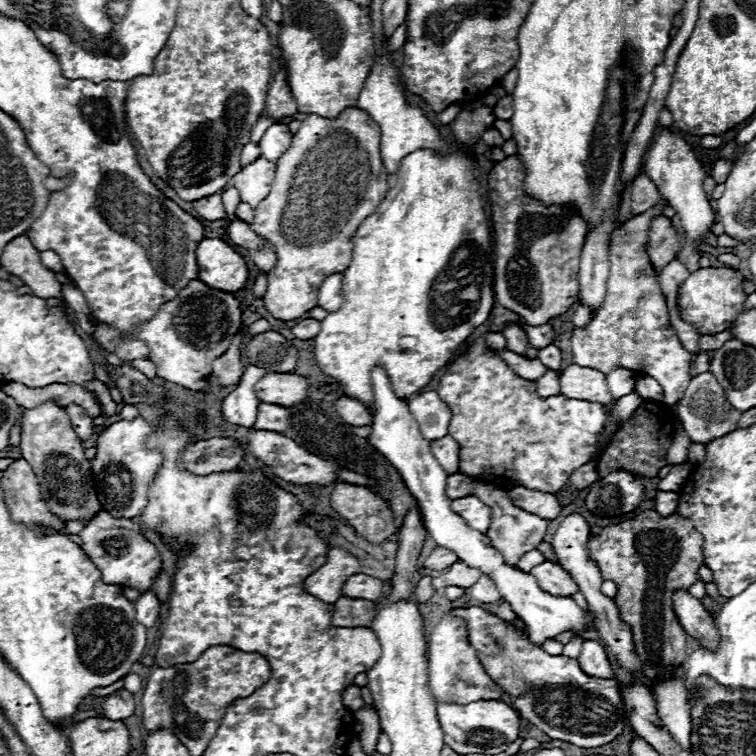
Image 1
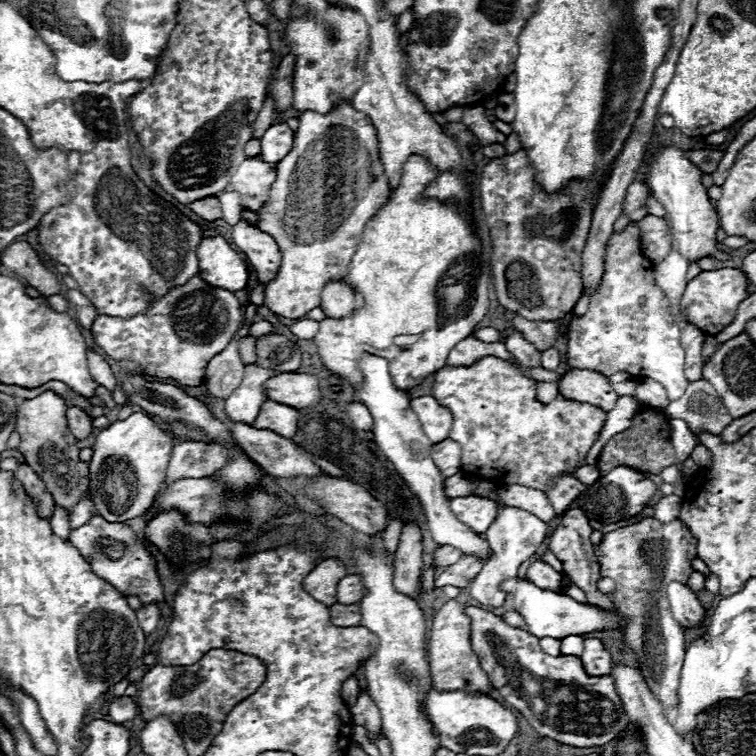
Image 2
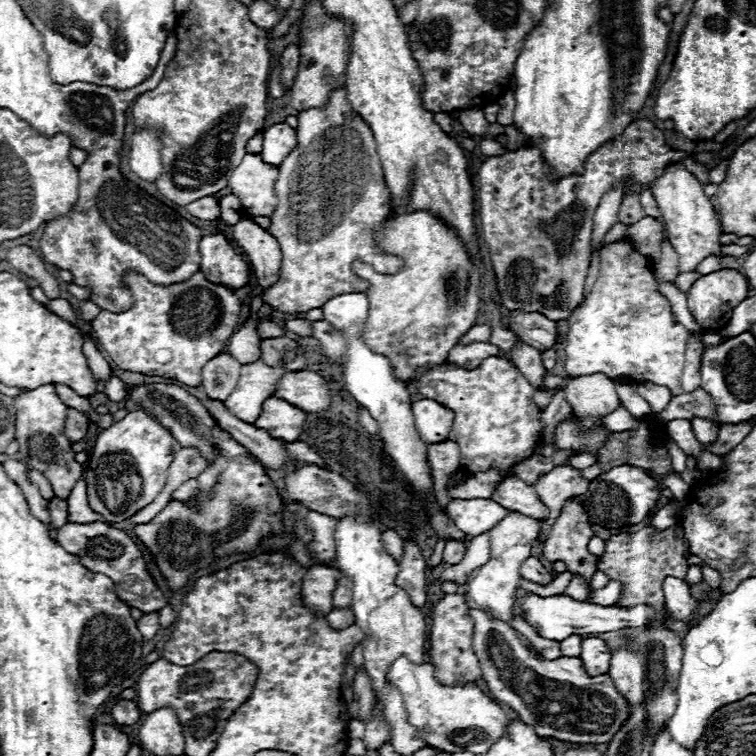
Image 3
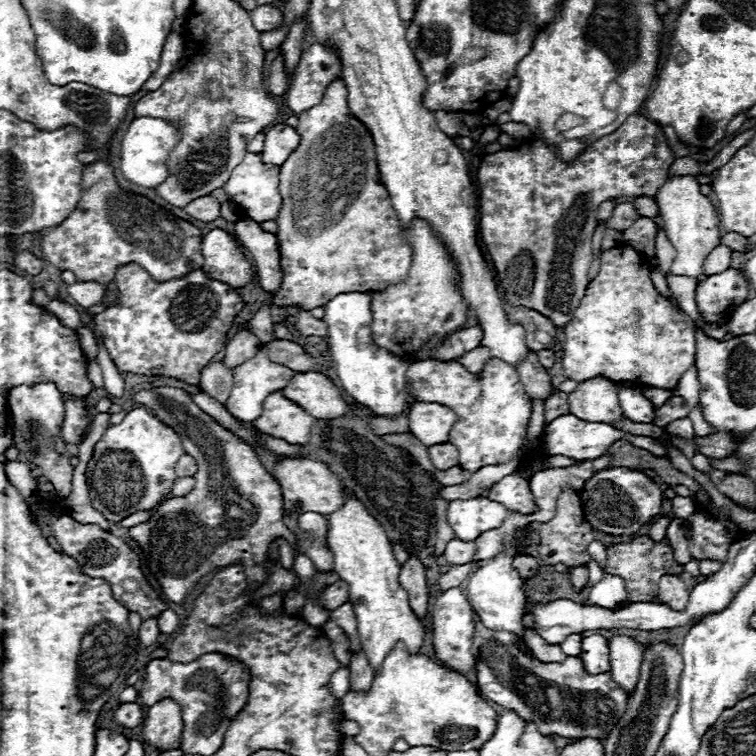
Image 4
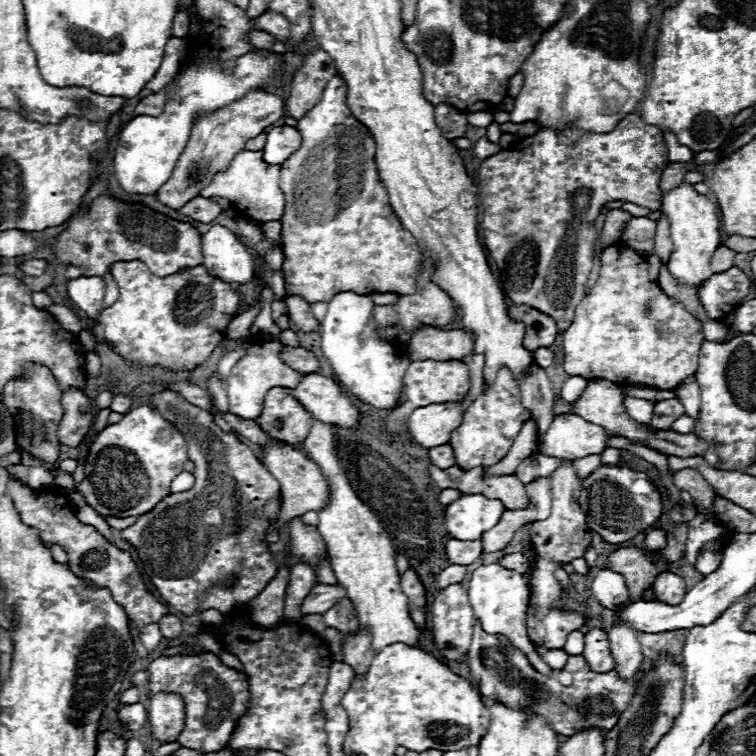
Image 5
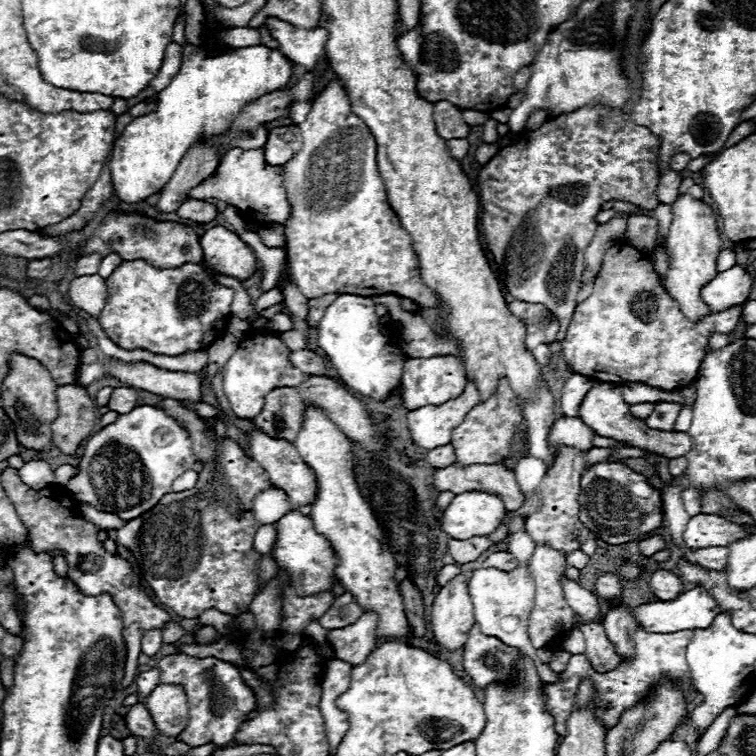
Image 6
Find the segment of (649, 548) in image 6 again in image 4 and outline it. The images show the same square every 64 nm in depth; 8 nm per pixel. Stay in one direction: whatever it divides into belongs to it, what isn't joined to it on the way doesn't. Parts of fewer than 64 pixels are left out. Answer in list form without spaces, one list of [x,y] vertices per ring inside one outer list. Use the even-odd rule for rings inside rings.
[[[660,514],[654,522],[650,522],[650,530],[648,530],[648,534],[650,534],[652,538],[660,540],[660,538],[664,538],[668,526],[670,526],[670,516],[668,516],[668,514]]]

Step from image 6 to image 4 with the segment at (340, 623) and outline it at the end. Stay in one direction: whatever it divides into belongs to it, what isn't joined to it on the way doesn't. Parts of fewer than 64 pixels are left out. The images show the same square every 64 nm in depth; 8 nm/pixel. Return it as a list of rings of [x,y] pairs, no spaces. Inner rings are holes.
[[[346,602],[344,606],[336,608],[330,612],[330,618],[338,622],[338,626],[342,626],[342,630],[346,632],[346,636],[350,641],[350,651],[357,653],[362,649],[360,643],[360,636],[358,636],[358,624],[356,624],[356,618],[354,618],[354,610],[352,610],[352,604]]]

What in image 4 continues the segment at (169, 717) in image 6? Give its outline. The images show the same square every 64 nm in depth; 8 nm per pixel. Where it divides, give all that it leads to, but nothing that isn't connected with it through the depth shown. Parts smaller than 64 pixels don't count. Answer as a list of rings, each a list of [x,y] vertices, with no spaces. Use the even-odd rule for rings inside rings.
[[[172,700],[158,702],[146,710],[142,738],[156,750],[176,750],[182,746],[182,714]]]

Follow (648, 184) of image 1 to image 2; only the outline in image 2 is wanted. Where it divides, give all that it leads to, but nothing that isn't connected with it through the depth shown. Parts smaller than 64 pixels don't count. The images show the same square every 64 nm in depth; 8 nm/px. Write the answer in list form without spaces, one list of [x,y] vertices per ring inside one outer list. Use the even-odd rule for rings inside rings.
[[[634,180],[632,186],[626,192],[626,200],[624,200],[624,214],[630,220],[642,220],[644,216],[648,216],[648,208],[646,208],[646,200],[652,194],[650,186],[644,180]]]

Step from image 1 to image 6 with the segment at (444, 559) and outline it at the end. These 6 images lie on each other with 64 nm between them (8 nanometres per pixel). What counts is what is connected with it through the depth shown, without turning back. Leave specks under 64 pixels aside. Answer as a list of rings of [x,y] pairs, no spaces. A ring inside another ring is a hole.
[[[454,538],[448,540],[448,554],[456,564],[474,562],[488,548],[490,548],[488,538],[468,538],[468,542],[456,542]]]

